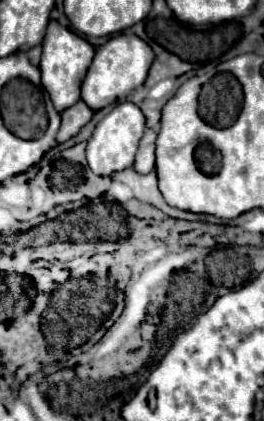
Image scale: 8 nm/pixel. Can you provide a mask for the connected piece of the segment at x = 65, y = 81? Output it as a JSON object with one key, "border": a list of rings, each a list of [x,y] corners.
{"border":[[[57,20],[49,22],[45,40],[42,42],[39,68],[41,68],[41,84],[49,92],[51,102],[55,104],[57,112],[67,110],[69,106],[73,106],[79,100],[79,88],[81,88],[81,82],[85,78],[85,72],[87,72],[91,60],[93,60],[93,46],[87,40],[83,40],[75,32],[67,30],[65,26],[61,26]]]}

